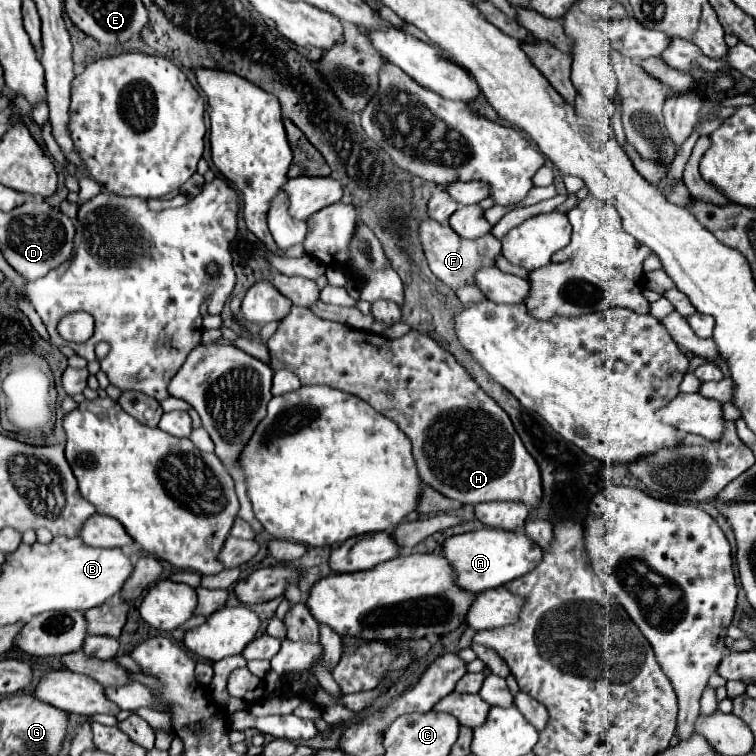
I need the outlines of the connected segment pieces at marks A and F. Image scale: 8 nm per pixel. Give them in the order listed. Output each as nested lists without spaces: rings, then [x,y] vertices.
[[[481,528],[447,538],[441,544],[441,556],[453,566],[455,584],[467,592],[481,592],[503,586],[513,578],[523,576],[541,560],[541,548],[531,542],[523,532],[505,532],[497,528]]]
[[[425,220],[421,224],[419,238],[421,238],[423,252],[427,256],[431,272],[443,284],[447,284],[451,290],[463,288],[467,284],[475,284],[475,272],[481,270],[481,268],[495,266],[495,260],[501,254],[501,242],[491,232],[483,234],[475,240],[465,240],[449,224],[441,224],[441,222],[435,222],[435,220]]]

